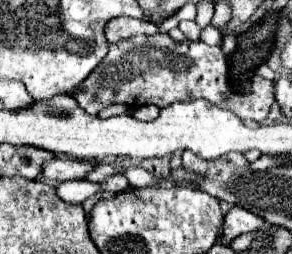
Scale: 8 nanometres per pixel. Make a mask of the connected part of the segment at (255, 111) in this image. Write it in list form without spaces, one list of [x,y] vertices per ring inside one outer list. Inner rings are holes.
[[[157,32],[155,36],[133,36],[109,44],[107,56],[77,90],[75,100],[85,112],[99,114],[111,104],[127,104],[129,108],[155,104],[165,108],[173,102],[203,98],[219,108],[235,112],[241,120],[263,122],[273,104],[271,88],[271,80],[255,74],[251,92],[239,94],[229,83],[228,59],[221,46],[207,46],[205,42],[175,42],[169,34]]]

